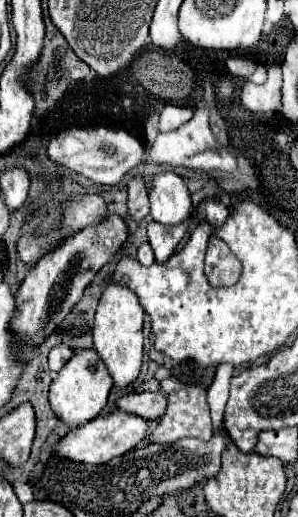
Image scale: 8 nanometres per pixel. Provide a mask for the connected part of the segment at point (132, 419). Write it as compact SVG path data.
M117 409L109 415L99 415L97 419L93 419L93 423L87 423L85 427L71 429L59 441L55 453L61 457L67 457L67 459L73 459L73 461L101 465L101 463L111 461L113 457L121 457L121 455L133 451L147 437L147 431L149 431L149 421L145 421L145 417Z

